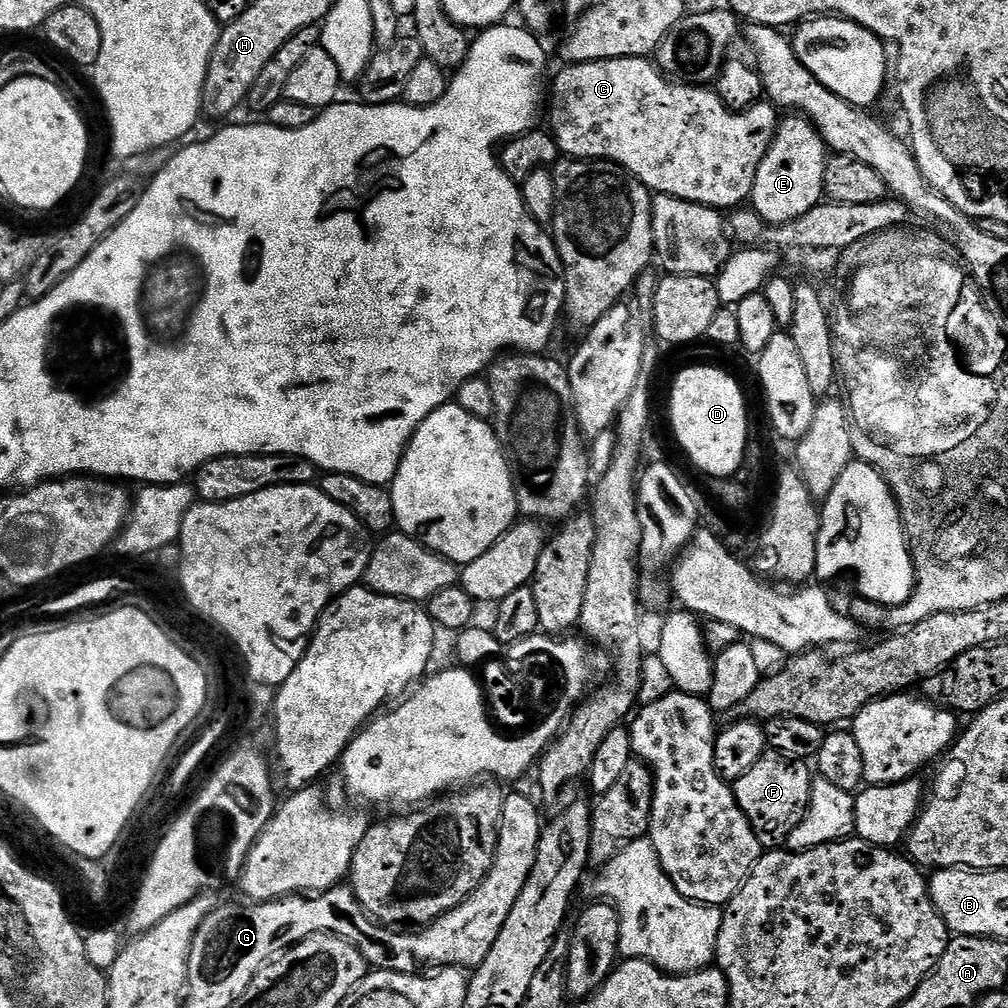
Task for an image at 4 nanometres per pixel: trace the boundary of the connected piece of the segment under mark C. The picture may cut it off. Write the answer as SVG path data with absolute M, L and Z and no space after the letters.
M639 56L570 64L561 69L556 81L550 84L550 131L565 157L608 160L641 180L653 194L689 200L707 208L736 210L751 197L758 166L776 137L778 112L771 103L753 104L745 112L731 112L719 102L708 104L707 87L673 80L651 59Z

